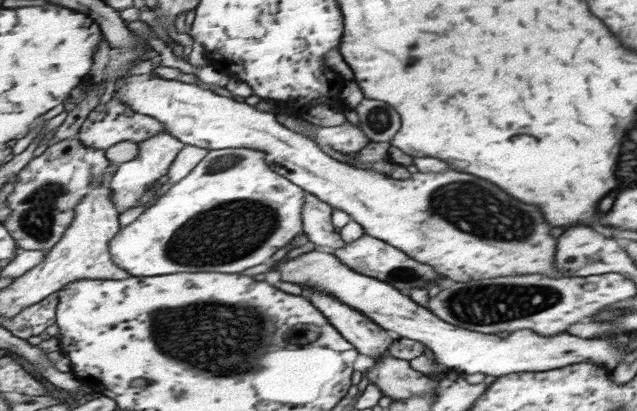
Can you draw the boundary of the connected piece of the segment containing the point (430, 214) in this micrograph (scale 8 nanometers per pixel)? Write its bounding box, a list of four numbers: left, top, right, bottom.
[109,74,559,283]

